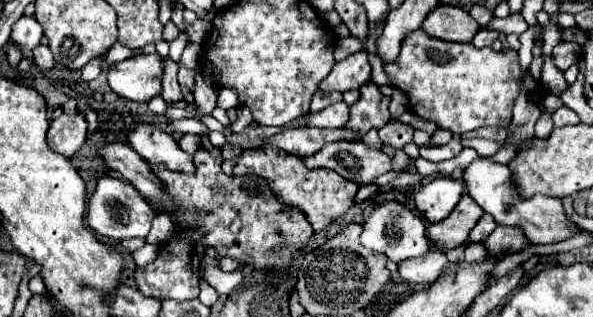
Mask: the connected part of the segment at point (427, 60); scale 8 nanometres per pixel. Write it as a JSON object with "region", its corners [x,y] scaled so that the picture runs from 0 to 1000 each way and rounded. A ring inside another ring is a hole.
{"region":[[[710,91],[683,117],[673,186],[649,205],[649,224],[663,256],[663,268],[680,293],[686,293],[696,356],[764,420],[784,420],[811,401],[858,401],[868,312],[879,293],[906,312],[912,293],[912,256],[899,249],[892,218],[882,224],[882,211],[875,205],[875,167],[868,155],[848,155],[848,161],[831,161],[828,148],[804,155],[794,136],[757,136],[723,117]]]}

